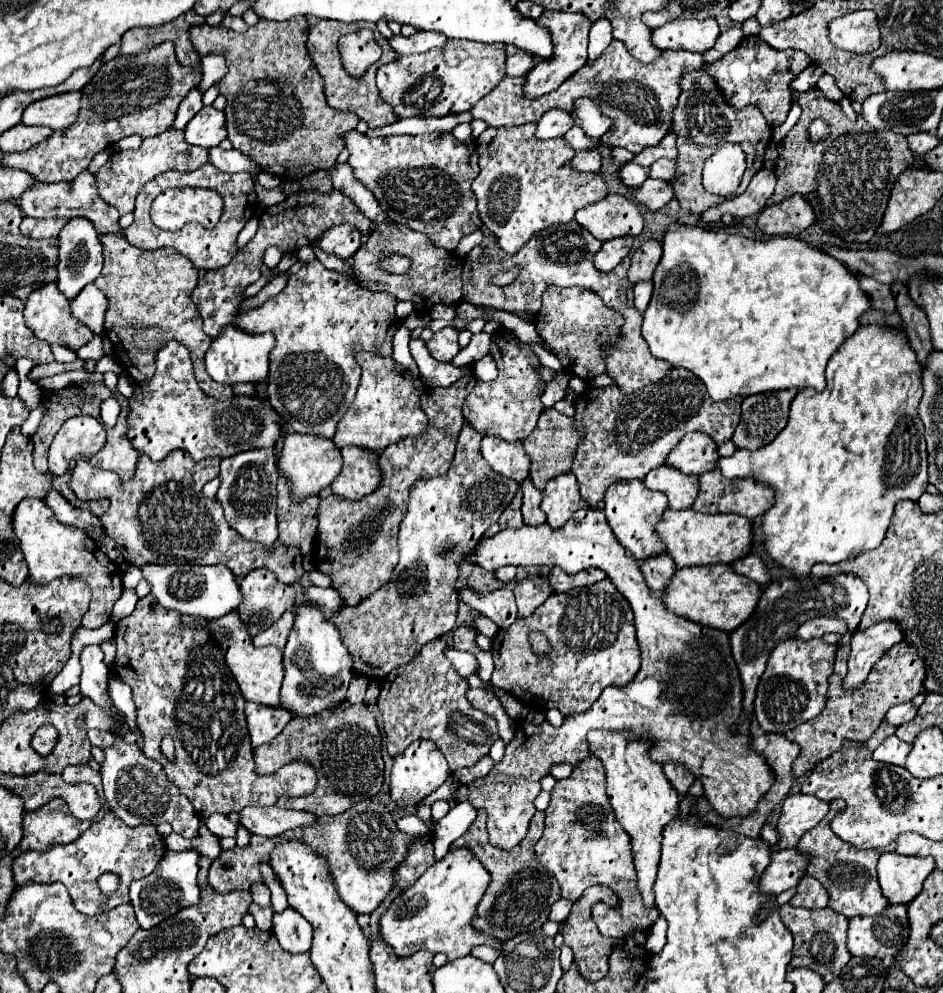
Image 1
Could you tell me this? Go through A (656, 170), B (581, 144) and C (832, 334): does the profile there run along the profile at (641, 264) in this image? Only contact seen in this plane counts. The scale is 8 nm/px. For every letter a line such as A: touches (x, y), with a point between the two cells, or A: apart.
A: apart
B: apart
C: touches (658, 262)

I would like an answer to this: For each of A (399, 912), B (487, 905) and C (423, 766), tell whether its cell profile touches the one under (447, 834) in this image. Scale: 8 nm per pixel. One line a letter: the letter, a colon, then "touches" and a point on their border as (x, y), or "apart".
A: touches (442, 856)
B: touches (465, 831)
C: apart

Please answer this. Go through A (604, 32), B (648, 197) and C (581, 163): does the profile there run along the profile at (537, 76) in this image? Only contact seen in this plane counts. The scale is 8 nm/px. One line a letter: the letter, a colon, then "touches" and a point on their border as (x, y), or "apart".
A: touches (587, 40)
B: apart
C: apart

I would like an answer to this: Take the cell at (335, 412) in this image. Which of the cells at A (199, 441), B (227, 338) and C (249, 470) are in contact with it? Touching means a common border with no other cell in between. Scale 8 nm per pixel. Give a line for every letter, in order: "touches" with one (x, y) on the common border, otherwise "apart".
A: touches (276, 411)
B: touches (271, 349)
C: apart

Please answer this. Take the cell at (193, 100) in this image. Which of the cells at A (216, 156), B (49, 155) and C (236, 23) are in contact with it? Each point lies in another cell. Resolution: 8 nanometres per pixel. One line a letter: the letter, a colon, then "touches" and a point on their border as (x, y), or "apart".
A: apart
B: touches (178, 105)
C: apart

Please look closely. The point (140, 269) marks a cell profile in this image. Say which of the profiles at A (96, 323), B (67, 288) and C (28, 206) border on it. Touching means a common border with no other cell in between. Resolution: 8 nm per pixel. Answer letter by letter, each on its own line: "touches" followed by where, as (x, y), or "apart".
A: touches (107, 304)
B: touches (103, 258)
C: touches (111, 233)

